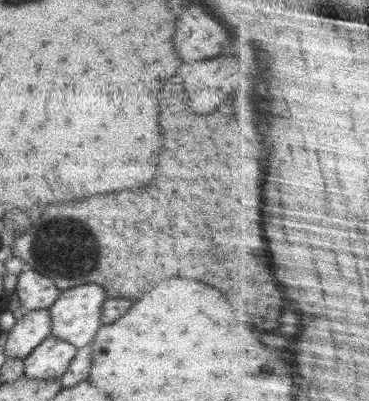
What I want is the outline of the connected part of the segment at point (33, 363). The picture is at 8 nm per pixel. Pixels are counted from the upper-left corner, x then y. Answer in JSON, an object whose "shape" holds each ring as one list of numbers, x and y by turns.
{"shape":[[49,335,25,358,23,368,26,378,56,380,69,368,78,348,55,335]]}

